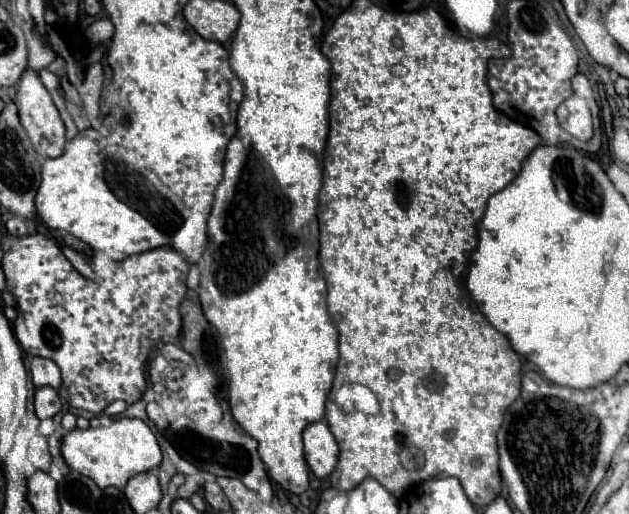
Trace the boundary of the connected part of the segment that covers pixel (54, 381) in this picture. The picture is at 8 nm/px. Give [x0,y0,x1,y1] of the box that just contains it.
[31,357,63,389]

